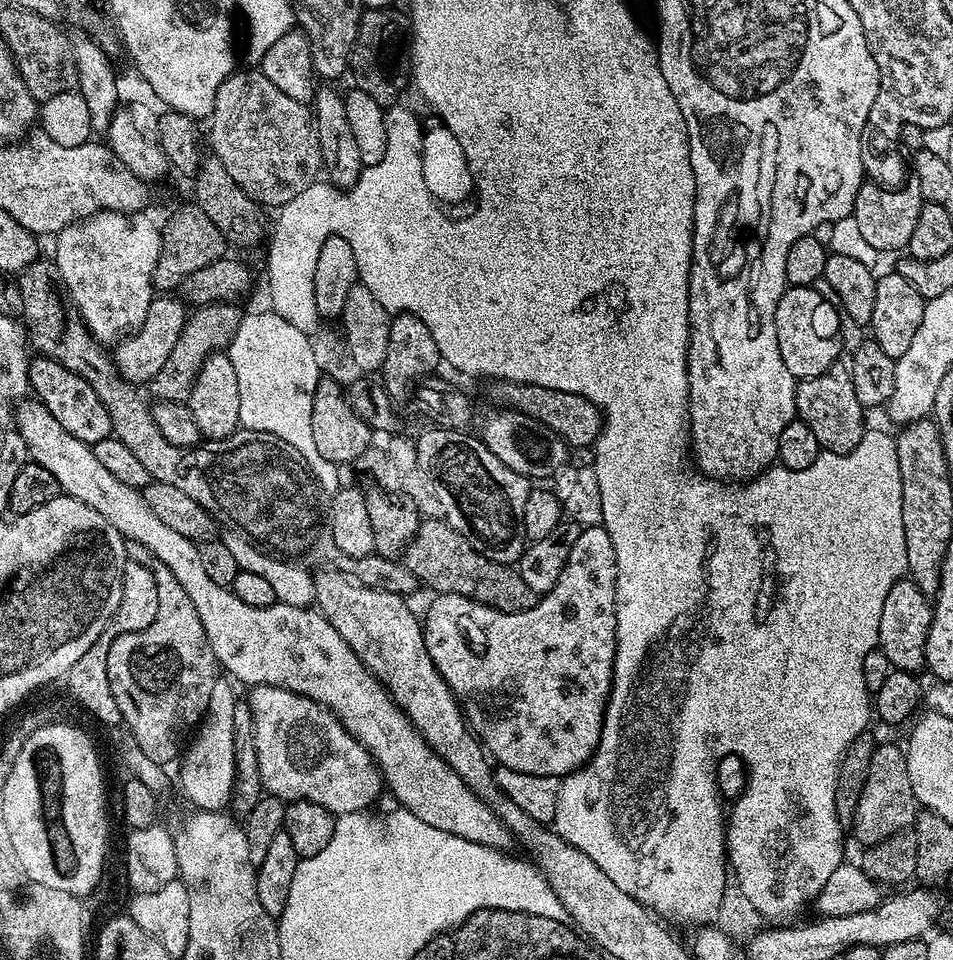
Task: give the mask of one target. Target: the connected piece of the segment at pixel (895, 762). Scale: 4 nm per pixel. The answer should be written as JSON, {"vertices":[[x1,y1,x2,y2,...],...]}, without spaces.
{"vertices":[[880,744,873,750,872,757,868,760,868,769,864,772,864,781,860,784,860,793,856,796,856,809,852,812,855,843,861,846,877,844,909,827,910,793,908,776,904,771,904,758,905,753,901,749,899,752,892,744]]}

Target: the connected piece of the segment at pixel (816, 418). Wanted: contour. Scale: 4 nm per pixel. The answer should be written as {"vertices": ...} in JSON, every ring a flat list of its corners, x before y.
{"vertices":[[837,362,822,374,800,380,796,385,796,414,800,421,810,426,823,451,849,452,854,446,858,446,866,431,866,410,861,406,858,394,854,394,849,365]]}

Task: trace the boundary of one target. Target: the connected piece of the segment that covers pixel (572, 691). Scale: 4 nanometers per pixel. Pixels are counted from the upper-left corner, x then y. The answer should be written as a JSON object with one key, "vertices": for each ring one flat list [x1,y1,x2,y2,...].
{"vertices":[[581,527,578,542,570,550,570,558,566,558,566,566,558,578,558,582,549,592,539,597,540,604,525,607,523,610,507,610,499,612,491,603,479,604,468,596,459,596,459,591,453,590,437,595,436,601,428,608,428,614,422,618,424,641,430,658,436,663,436,668,444,675,444,680,465,701,473,700,478,707,484,708,484,721,479,731,482,733,482,743,490,753,491,759,497,765,509,768,522,774,538,774,539,776,566,777,583,768,600,745,600,735,604,730,604,713,608,711,608,698,612,694,612,667,616,661,616,615,618,613,618,579,616,576,616,559,613,547,606,538,602,538,602,527]]}

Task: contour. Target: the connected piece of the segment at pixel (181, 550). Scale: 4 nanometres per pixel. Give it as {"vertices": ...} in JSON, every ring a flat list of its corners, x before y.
{"vertices":[[29,398,29,400,22,401,20,405,15,405,14,415,16,428,20,431,20,437,24,439,27,455,35,463,46,466,46,470,50,470,50,474,54,474,54,478,58,478,63,495,73,496,78,502,90,506,90,510,98,510,98,514,102,514,102,518,106,518,106,522,110,522,110,526,114,526,114,530,118,530,125,541,132,543,133,540,134,543,149,548,172,571,173,578,183,587,181,588,183,595,190,598,193,606,198,610,199,617,202,618,202,624,208,634,208,641,216,655,217,665,223,671,225,668,229,672,227,675,233,681,235,681,234,679,241,680,242,683,248,684,247,686,269,684,285,688,291,692,302,694,306,698,318,702,322,707,330,709,344,725,344,729,355,740,359,740,368,749,373,760,379,764,387,787,390,792,392,788,397,802,400,803,397,805,403,811,413,812,418,818,422,818,422,822,426,822,446,834,466,838,487,848,511,849,508,847,514,844,514,837,503,821,492,812,491,806,485,800,479,800,468,789,463,778,445,760,441,760,433,752,432,747,421,736,412,719,393,700,392,695,381,684,380,679,364,665,364,661,360,659,358,653,324,617,323,612,312,606,295,608,279,602,271,604,269,608,246,606,246,602,242,602,242,598,234,595,231,588,218,586,218,582,214,582,207,576,196,544,182,538,182,534,170,530,170,526,166,526,166,522,161,522,154,514,154,510,150,510,150,506,146,506,141,489,126,486,126,482,118,482,118,478,114,478,114,474,110,474,110,470,106,470,106,466,102,466,102,462,98,462,98,458,94,458,92,445,74,438,74,434,70,434,70,430,66,430,66,426,62,426,62,422,58,422,58,418,54,418,54,414,50,414,50,410,46,410,46,406,41,400]]}

